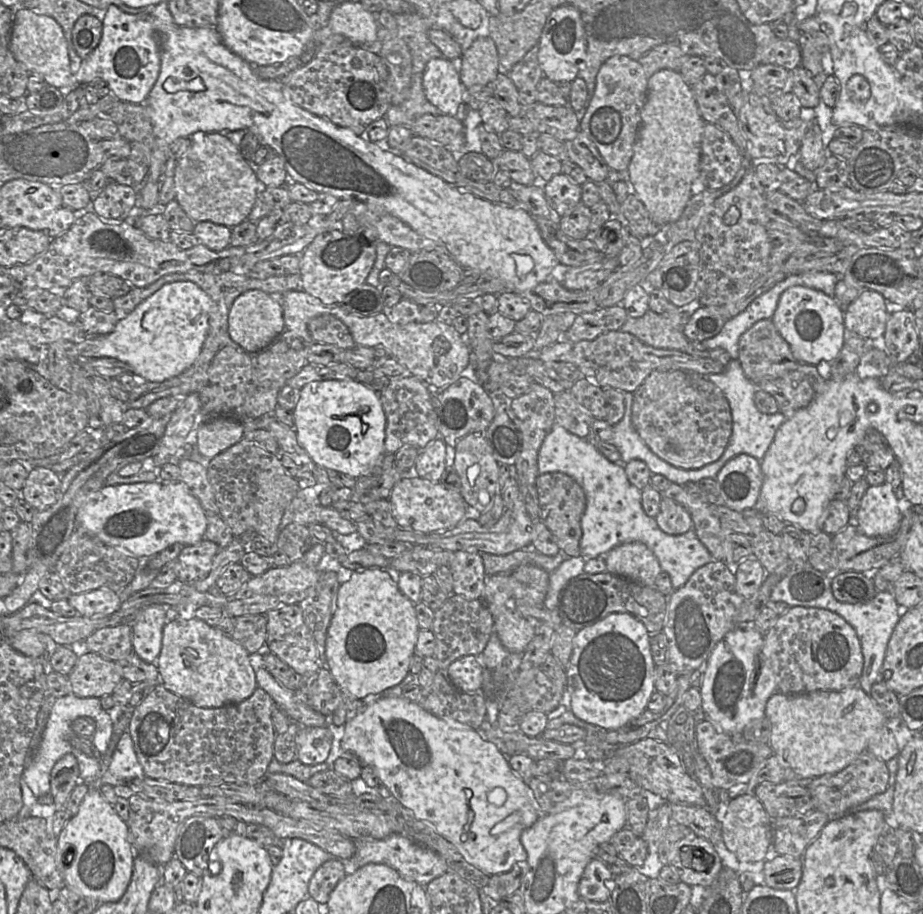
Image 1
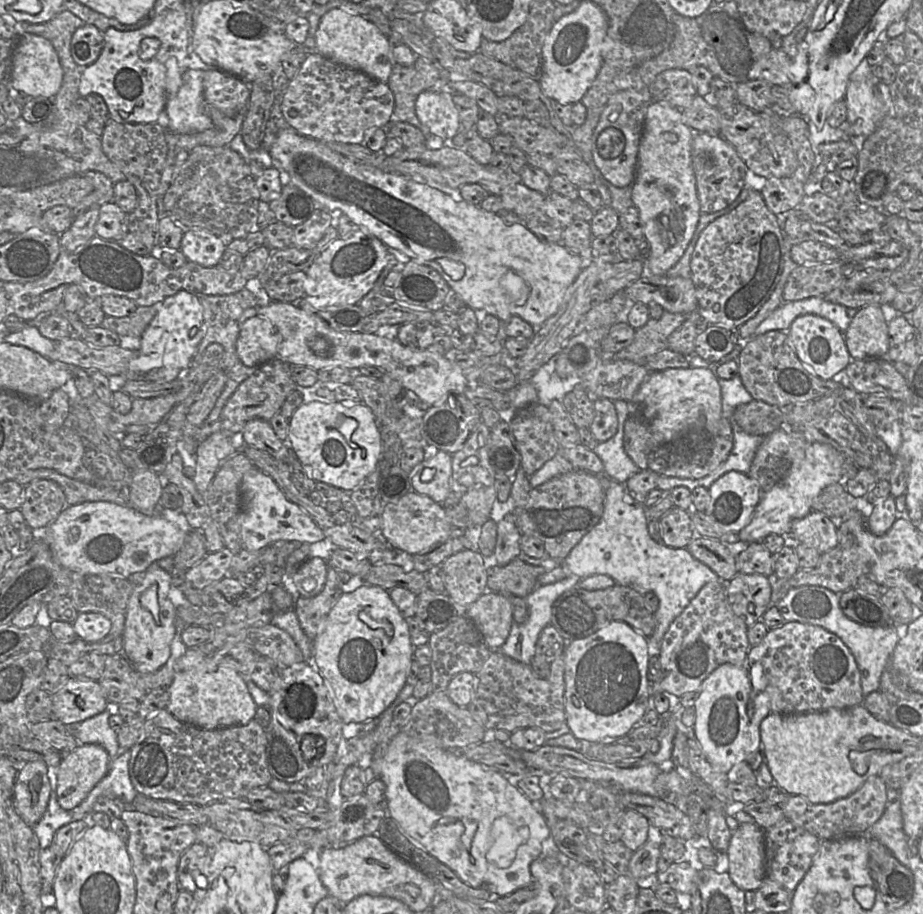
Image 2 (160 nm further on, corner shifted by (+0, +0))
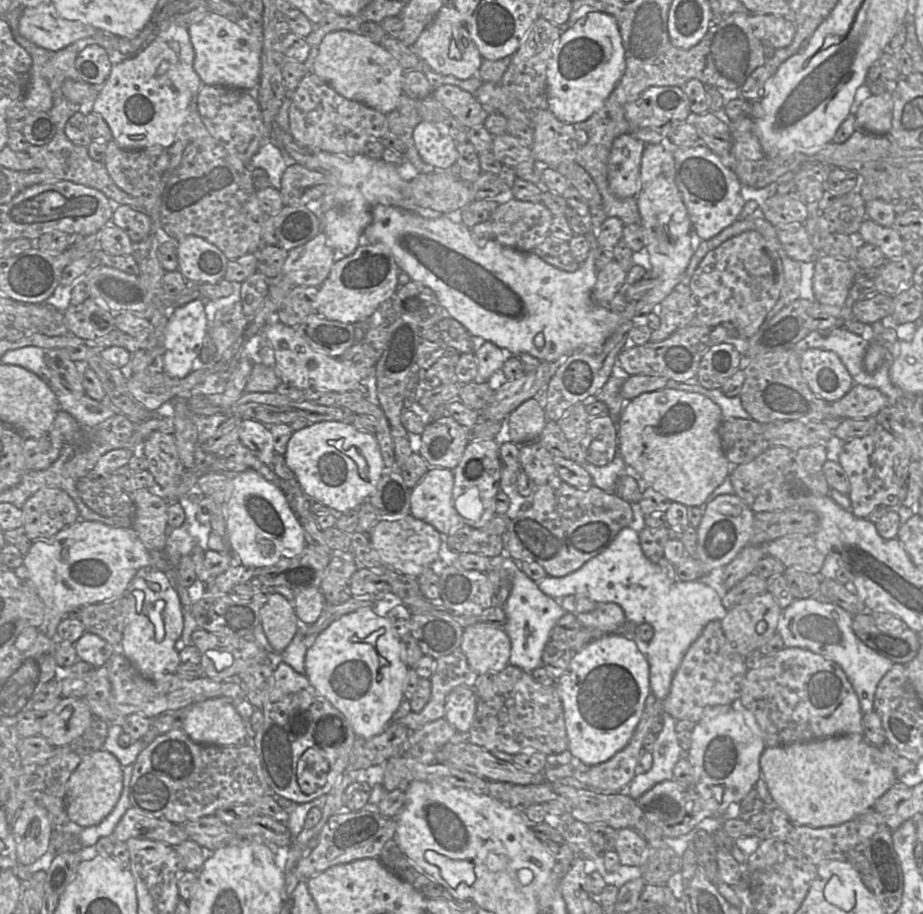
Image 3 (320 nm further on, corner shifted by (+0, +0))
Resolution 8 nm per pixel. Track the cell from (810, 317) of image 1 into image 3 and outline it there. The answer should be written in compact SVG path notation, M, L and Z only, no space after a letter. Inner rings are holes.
M809 348L800 354L801 372L811 391L828 403L843 398L854 385L840 358L832 351Z

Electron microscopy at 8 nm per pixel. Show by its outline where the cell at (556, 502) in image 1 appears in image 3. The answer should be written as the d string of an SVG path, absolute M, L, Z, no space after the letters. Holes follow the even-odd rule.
M554 474L546 483L537 487L531 503L523 504L523 508L510 520L503 539L504 552L514 561L538 563L549 576L563 577L578 570L588 560L606 550L623 528L632 528L633 520L631 504L615 493L604 491L594 485L580 490L564 482L558 474Z

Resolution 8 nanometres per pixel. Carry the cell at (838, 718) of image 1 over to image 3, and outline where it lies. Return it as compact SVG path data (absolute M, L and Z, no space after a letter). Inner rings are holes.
M863 734L844 735L821 740L766 747L760 756L760 769L777 807L796 824L813 828L837 826L872 808L895 782L895 775L882 761L879 747L868 743Z

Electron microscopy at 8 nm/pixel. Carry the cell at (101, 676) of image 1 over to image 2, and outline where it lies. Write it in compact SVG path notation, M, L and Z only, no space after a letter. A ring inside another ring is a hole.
M70 676L52 695L53 718L69 726L104 712L107 704L99 681Z

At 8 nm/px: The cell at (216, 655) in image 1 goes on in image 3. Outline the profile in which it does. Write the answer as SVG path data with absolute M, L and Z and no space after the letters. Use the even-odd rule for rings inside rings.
M226 697L192 704L183 730L192 741L201 745L240 746L247 743L249 736L236 706Z

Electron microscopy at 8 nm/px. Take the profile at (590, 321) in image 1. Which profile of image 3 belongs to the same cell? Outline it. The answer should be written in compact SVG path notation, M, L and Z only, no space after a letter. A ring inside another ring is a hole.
M697 315L684 327L676 330L661 342L641 345L627 345L621 350L617 361L628 376L647 375L663 377L676 382L690 382L696 379L700 362L709 349L711 328Z

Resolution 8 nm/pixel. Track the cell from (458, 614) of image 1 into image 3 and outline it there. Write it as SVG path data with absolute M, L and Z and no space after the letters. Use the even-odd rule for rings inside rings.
M461 648L434 660L431 696L427 705L420 712L411 711L401 722L412 732L444 717L447 695L458 686L474 688L477 678Z

